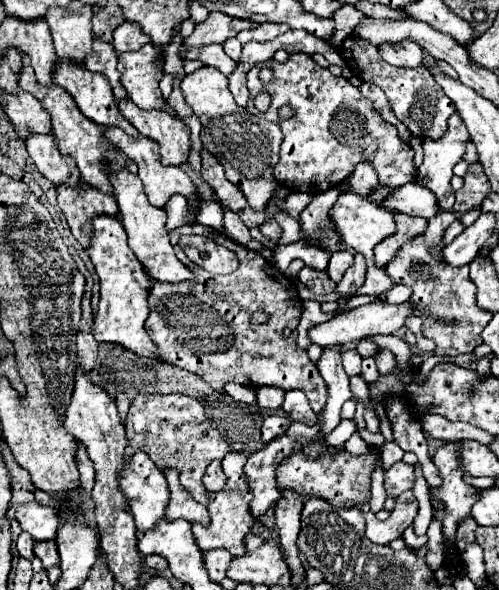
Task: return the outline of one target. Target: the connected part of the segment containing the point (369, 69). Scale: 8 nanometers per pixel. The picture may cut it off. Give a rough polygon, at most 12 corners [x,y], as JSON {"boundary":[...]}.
{"boundary":[[360,37],[346,65],[386,93],[414,141],[440,139],[454,105],[426,67],[388,65]]}

